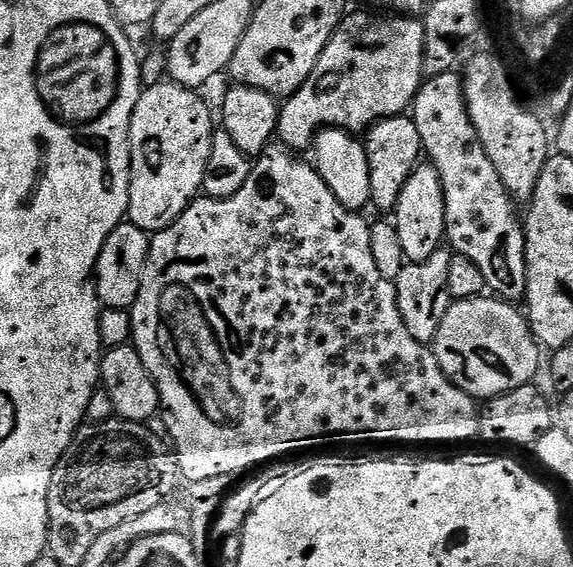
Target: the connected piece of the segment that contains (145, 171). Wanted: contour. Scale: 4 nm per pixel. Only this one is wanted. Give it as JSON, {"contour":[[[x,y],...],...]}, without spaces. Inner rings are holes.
{"contour":[[[164,82],[142,90],[129,130],[131,173],[127,219],[146,233],[169,227],[198,198],[215,130],[214,112],[213,115],[209,112],[194,88]]]}

